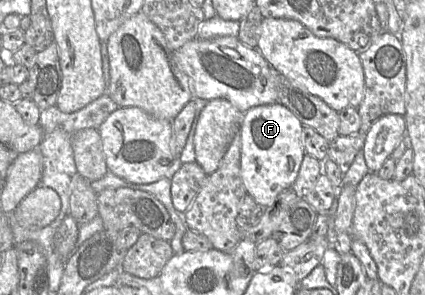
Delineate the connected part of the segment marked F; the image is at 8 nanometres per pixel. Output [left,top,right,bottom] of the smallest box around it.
[240,102,306,207]

